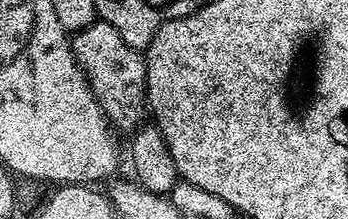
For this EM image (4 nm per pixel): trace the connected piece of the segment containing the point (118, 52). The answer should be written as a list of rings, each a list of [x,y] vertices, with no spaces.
[[[95,21],[82,31],[73,32],[70,47],[78,56],[78,66],[86,75],[90,88],[106,118],[119,132],[130,133],[139,126],[146,101],[146,60],[143,52],[124,45],[124,37],[111,23]]]

